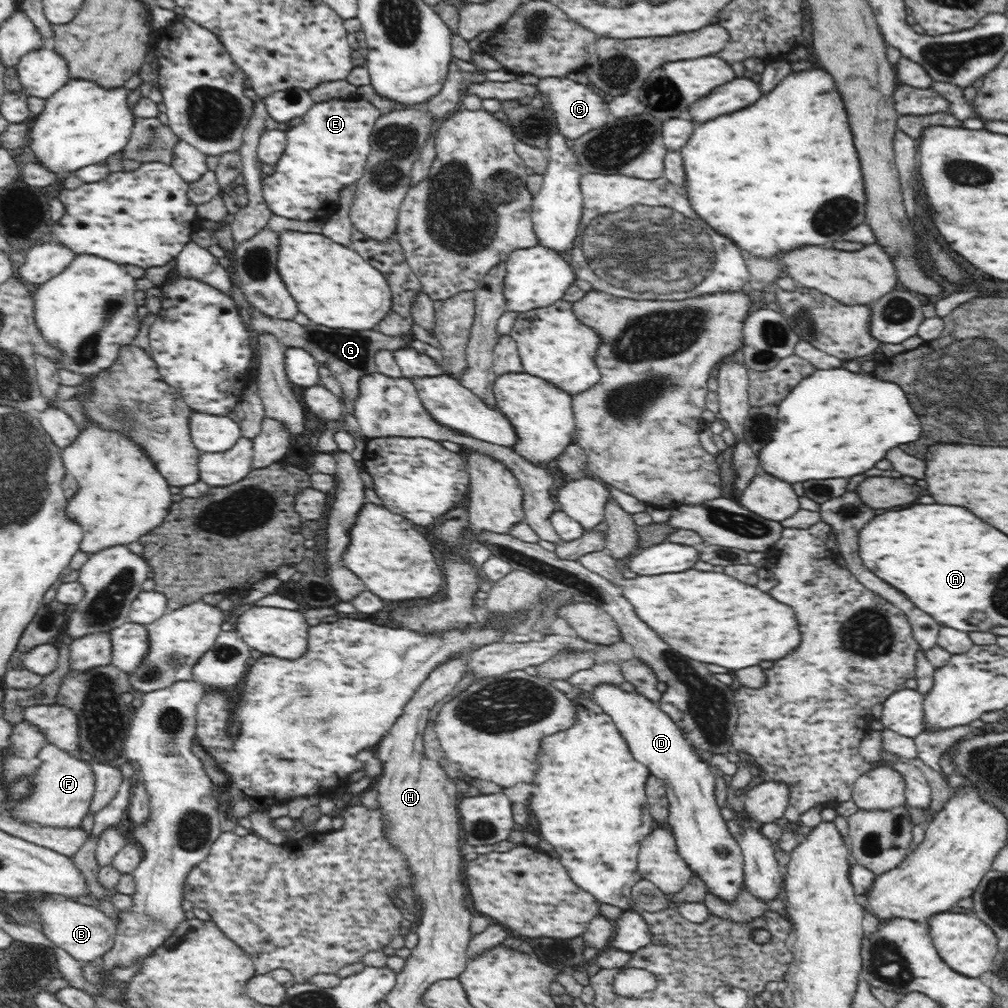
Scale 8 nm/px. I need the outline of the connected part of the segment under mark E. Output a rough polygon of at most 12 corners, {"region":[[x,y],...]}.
{"region":[[316,102],[261,180],[267,207],[325,220],[370,156],[380,109]]}

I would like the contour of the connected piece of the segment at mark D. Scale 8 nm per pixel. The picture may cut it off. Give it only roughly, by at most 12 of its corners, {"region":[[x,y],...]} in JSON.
{"region":[[618,684],[592,698],[663,780],[678,855],[734,903],[744,859],[714,769],[657,703]]}

